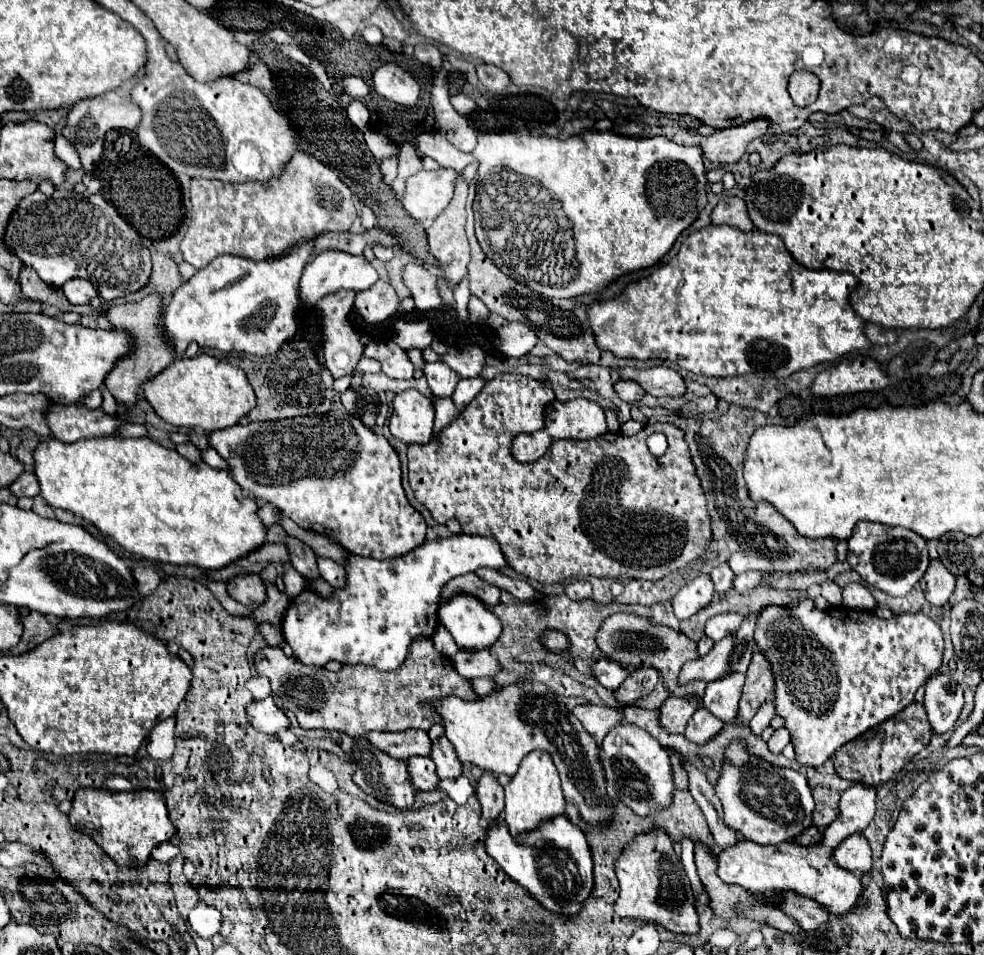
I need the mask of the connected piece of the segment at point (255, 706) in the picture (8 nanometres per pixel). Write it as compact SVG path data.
M273 697L251 701L247 707L247 719L257 731L267 733L267 735L275 735L279 729L289 727L287 715L275 705Z

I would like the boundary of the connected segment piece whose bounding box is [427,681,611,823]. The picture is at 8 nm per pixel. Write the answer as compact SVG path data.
M513 683L513 685L503 685L501 689L493 691L487 697L479 697L477 701L463 701L459 697L445 697L445 699L437 699L427 703L441 719L443 719L443 729L445 729L445 737L453 743L457 757L461 759L461 763L471 763L477 765L483 771L491 771L491 773L505 773L509 777L513 777L519 769L521 759L533 751L533 749L541 749L547 751L551 755L555 755L555 765L559 769L561 775L561 785L563 785L563 793L565 793L565 801L573 803L579 811L579 815L589 821L589 823L603 823L611 819L611 807L609 807L609 797L605 791L605 777L603 777L603 767L599 761L599 749L593 741L593 737L589 737L583 729L583 725L573 717L573 713L567 709L567 705L553 695L543 683Z

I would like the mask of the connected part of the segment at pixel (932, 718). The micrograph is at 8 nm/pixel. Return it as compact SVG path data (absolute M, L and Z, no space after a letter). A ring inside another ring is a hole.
M937 673L925 683L923 705L933 731L947 733L963 709L963 691L951 677Z

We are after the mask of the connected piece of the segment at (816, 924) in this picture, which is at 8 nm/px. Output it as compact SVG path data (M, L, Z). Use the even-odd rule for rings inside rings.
M777 891L777 895L785 895L781 911L789 919L793 919L803 931L815 931L829 919L827 909L813 899L805 899L803 895L793 895L793 891Z

